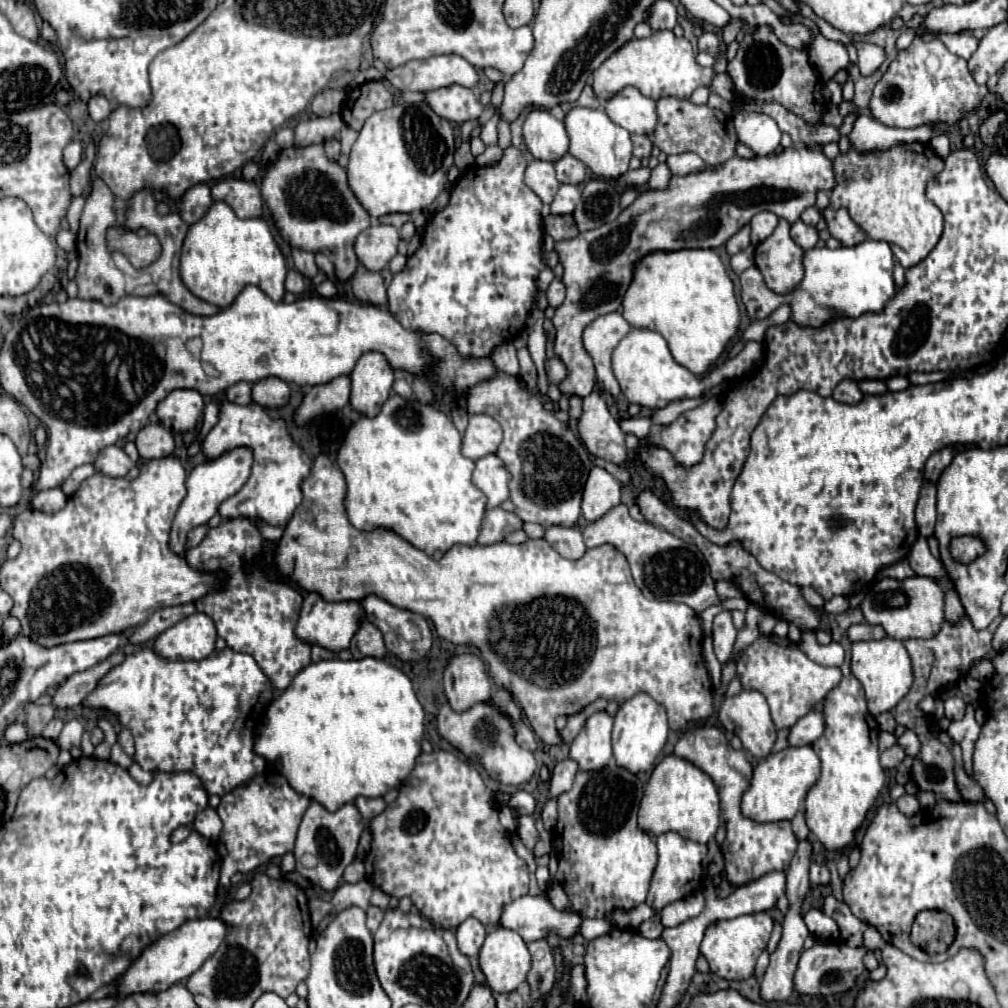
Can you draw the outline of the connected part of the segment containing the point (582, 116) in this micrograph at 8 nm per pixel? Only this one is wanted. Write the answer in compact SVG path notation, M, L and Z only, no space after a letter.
M574 107L564 119L564 125L570 135L570 155L584 161L594 175L602 179L616 179L628 171L632 157L632 139L626 129L612 123L612 119L602 109L584 109Z

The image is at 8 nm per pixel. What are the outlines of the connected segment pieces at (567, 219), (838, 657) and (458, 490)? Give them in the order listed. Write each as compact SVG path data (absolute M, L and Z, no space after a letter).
M550 215L544 219L544 231L554 237L554 241L572 239L578 235L578 227L572 215Z
M802 631L800 649L820 665L842 665L844 661L844 649L834 641L828 645L818 645L814 631Z
M392 393L388 397L388 401L382 405L380 413L376 417L360 417L352 427L350 431L346 433L346 439L344 439L344 445L340 447L338 451L338 467L340 471L344 473L346 477L346 485L348 485L348 493L346 493L346 515L348 515L348 521L360 529L360 531L374 531L374 529L388 529L388 531L394 531L396 535L400 535L402 539L406 539L410 545L414 545L416 549L424 551L426 555L432 555L436 551L442 551L446 553L452 545L476 545L476 539L480 535L480 527L482 527L482 519L484 519L484 513L486 513L486 497L484 493L472 483L472 471L474 471L474 461L464 457L462 455L462 435L458 433L458 429L454 427L450 415L434 409L432 405L420 405L418 401L414 399L402 399L398 397L396 393Z

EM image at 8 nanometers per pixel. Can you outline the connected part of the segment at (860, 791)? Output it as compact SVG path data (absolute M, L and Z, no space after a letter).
M852 675L844 677L844 681L840 681L840 685L828 693L826 703L824 703L824 717L826 717L826 729L824 729L822 737L812 745L816 755L820 757L822 773L820 773L820 779L816 781L816 785L806 795L806 823L812 831L812 835L828 851L846 851L852 845L856 831L862 827L868 811L876 805L876 799L886 781L884 769L880 765L878 745L876 745L878 725L872 719L872 739L870 739L870 727L866 721L868 707L866 707L866 699L864 699L864 689L862 689L860 681Z

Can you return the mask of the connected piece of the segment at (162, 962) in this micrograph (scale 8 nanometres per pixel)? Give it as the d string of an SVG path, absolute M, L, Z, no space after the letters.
M196 919L186 921L178 929L162 935L158 941L148 945L140 957L130 963L130 969L116 981L116 993L134 995L134 993L160 993L174 983L186 981L194 971L202 967L202 963L216 953L220 943L226 937L226 923L220 919Z

